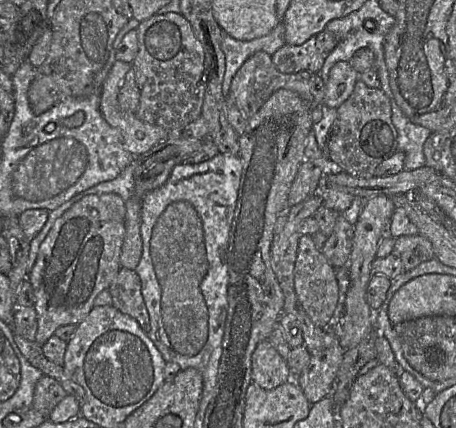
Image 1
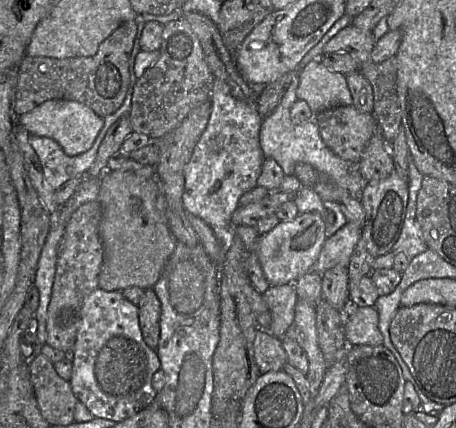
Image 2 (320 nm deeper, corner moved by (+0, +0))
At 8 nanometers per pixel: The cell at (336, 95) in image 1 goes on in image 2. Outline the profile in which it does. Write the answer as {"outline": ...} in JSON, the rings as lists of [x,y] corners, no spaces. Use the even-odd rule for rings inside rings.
{"outline":[[[320,58],[301,66],[297,74],[299,83],[296,97],[305,101],[314,113],[331,107],[352,105],[346,76],[327,69]]]}

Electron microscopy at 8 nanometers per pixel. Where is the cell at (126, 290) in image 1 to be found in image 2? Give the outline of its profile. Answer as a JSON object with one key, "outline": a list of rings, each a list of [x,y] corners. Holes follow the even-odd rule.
{"outline":[[[152,288],[144,290],[137,306],[143,338],[151,348],[156,349],[160,339],[161,304]]]}

